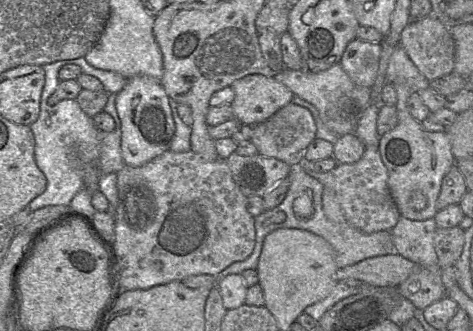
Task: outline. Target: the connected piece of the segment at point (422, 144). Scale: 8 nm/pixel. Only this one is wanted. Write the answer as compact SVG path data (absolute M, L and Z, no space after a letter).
M405 82L392 84L397 93L396 108L398 124L384 134L379 143L380 154L388 171L388 185L391 195L402 217L414 221L434 218L438 212L437 201L442 181L456 164L452 152L451 138L447 131L429 132L410 113L408 99L413 93Z

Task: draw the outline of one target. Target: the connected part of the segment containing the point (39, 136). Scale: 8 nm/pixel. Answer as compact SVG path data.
M84 57L43 65L45 85L40 102L40 114L38 119L30 125L30 129L35 139L35 162L47 182L45 191L28 205L33 212L46 206L70 206L73 197L81 190L97 191L98 180L101 177L97 168L97 161L100 157L100 141L93 119L82 111L75 99L62 99L54 105L49 104L50 97L56 92L60 83L59 71L67 64L77 65L83 73L92 75L101 81L104 90L109 94L104 111L113 118L115 128L121 128L115 102L116 94L124 88L127 78L117 72L95 68Z

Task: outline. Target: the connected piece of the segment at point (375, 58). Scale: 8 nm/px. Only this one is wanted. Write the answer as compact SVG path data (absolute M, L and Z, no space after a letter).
M354 39L346 47L340 64L357 85L371 88L380 65L381 44Z

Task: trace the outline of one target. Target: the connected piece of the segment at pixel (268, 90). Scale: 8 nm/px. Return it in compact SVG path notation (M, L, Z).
M249 74L231 85L235 96L230 106L242 124L257 125L290 103L294 94L275 77Z

